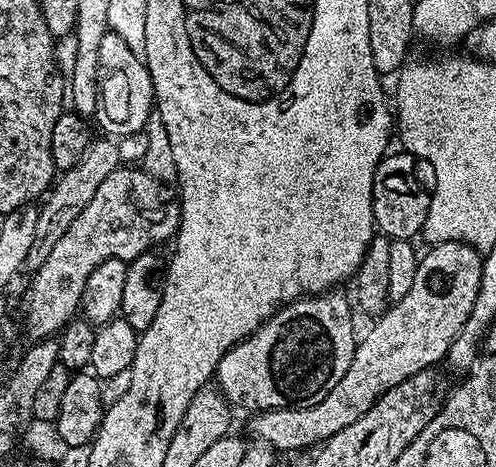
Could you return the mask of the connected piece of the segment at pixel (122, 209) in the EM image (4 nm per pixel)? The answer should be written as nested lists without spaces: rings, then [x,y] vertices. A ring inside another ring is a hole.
[[[120,166],[94,191],[89,204],[73,219],[69,230],[54,244],[49,258],[31,276],[31,285],[27,288],[27,305],[23,308],[23,324],[32,336],[32,341],[54,337],[70,320],[76,319],[80,311],[81,294],[85,294],[85,282],[89,274],[93,274],[93,270],[101,266],[101,262],[109,258],[128,262],[136,260],[141,254],[152,251],[156,247],[154,244],[163,244],[166,240],[168,243],[174,237],[179,231],[179,202],[176,193],[167,188],[170,187],[164,181],[153,178],[142,167]]]

